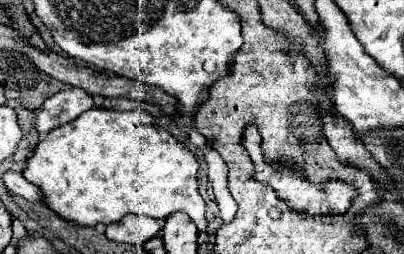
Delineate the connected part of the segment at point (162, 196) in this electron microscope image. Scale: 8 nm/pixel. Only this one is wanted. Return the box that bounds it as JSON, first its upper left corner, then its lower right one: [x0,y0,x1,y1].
[22,108,204,232]

